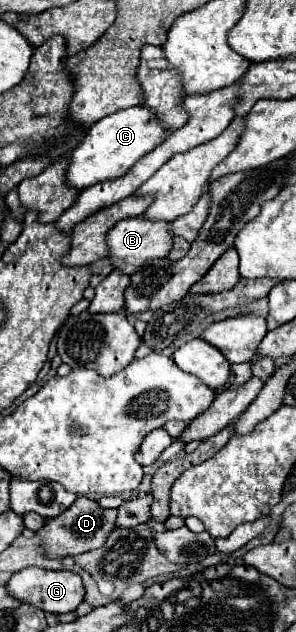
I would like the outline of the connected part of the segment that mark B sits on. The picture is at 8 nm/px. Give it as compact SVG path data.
M142 215L122 219L108 233L108 247L110 247L112 265L116 269L124 271L126 275L132 275L138 269L148 267L154 259L168 257L168 253L172 249L172 241L174 241L174 233L172 233L170 221L150 221Z

